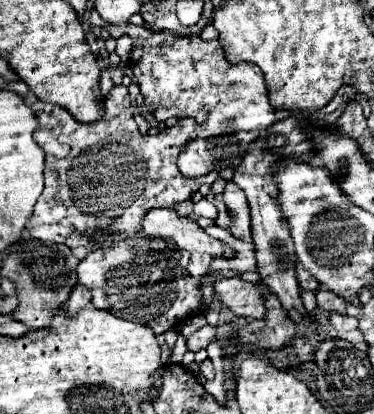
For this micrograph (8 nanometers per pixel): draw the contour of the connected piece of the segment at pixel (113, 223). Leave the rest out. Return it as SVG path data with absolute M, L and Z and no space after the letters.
M114 86L108 93L110 98L105 98L103 102L103 121L99 121L95 125L81 125L81 123L73 121L71 113L65 109L51 111L51 107L57 107L57 105L43 103L43 101L33 103L31 109L39 121L37 131L35 131L35 141L45 153L45 189L35 205L33 217L27 223L27 231L31 233L31 237L49 241L49 243L63 243L71 249L81 247L81 245L93 247L97 243L97 239L91 239L91 233L89 233L93 227L91 223L97 223L97 221L89 221L89 217L93 217L93 215L105 219L105 221L99 221L103 225L97 225L97 227L109 229L113 233L133 235L141 229L141 219L147 215L147 211L155 209L155 207L169 207L179 213L191 213L191 199L201 185L211 186L213 181L219 177L227 182L232 181L233 170L228 167L222 169L222 173L212 171L201 176L201 179L197 179L197 181L189 181L187 177L181 177L175 161L177 161L181 147L186 145L191 133L195 133L195 121L190 117L183 118L176 125L162 130L155 136L143 135L131 114L128 94L127 87Z

